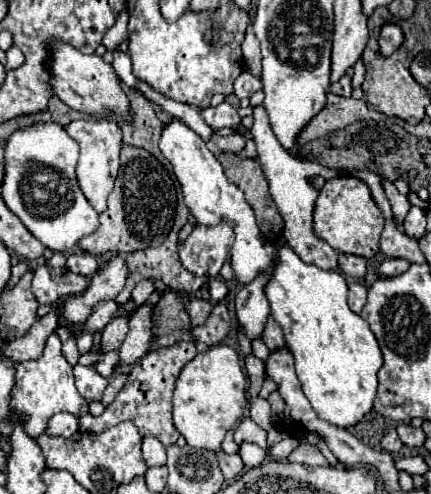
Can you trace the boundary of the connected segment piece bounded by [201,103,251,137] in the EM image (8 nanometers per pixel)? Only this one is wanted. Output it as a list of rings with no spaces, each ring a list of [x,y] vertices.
[[[221,103],[221,105],[217,105],[217,107],[201,109],[201,117],[205,119],[205,123],[207,123],[211,129],[231,127],[231,129],[237,131],[239,135],[251,137],[249,129],[245,129],[245,127],[241,125],[241,117],[239,117],[239,113],[237,113],[229,103]]]

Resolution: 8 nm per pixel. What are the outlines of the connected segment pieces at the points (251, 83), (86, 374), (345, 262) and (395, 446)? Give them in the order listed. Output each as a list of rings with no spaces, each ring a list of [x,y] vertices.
[[[245,67],[239,79],[234,82],[234,94],[239,99],[250,98],[250,96],[262,89],[261,79],[257,78],[249,71],[249,67]]]
[[[75,365],[73,373],[81,397],[85,401],[101,401],[101,395],[107,387],[107,379],[101,377],[97,371],[93,371],[93,367],[83,367],[83,365]]]
[[[339,255],[339,267],[345,275],[355,277],[355,279],[363,279],[365,277],[365,259],[357,257],[357,255]]]
[[[391,429],[391,431],[387,431],[387,433],[383,435],[381,447],[383,447],[385,451],[389,451],[389,453],[397,453],[397,451],[403,447],[403,443],[401,443],[401,439],[399,439],[399,435],[397,435],[395,429]]]

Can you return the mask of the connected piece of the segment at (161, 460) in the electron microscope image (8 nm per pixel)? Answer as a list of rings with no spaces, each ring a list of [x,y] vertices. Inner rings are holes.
[[[143,437],[143,459],[147,463],[147,467],[155,467],[155,465],[165,465],[167,457],[165,457],[165,447],[157,437]]]

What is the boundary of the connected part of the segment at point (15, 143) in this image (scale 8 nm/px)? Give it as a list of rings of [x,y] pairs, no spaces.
[[[37,123],[25,131],[15,131],[5,145],[5,183],[1,197],[5,205],[21,219],[21,223],[51,251],[69,251],[79,243],[79,239],[95,233],[99,227],[99,215],[81,193],[75,177],[77,157],[77,143],[57,123]]]

